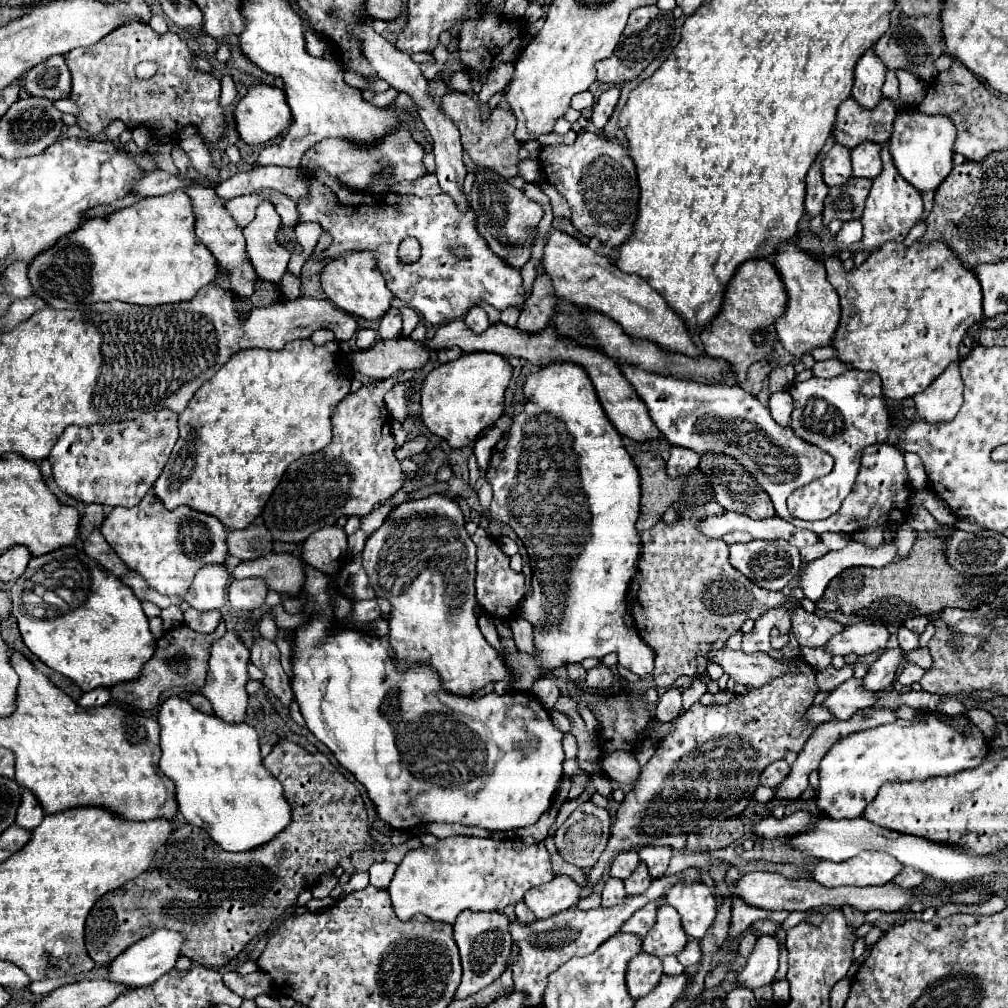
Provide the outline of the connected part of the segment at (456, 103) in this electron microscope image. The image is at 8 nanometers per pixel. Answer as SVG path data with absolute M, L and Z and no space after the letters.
M446 93L440 99L440 105L442 105L444 113L458 125L464 151L472 157L476 167L494 169L498 175L502 175L506 179L518 175L518 163L520 163L518 149L520 149L520 145L516 145L516 139L514 139L516 117L510 111L494 109L492 115L488 117L488 121L480 121L478 103L464 93Z

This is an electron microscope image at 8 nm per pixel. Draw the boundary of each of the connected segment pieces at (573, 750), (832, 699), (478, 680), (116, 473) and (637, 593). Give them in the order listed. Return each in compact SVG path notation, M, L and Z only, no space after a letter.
M566 733L564 739L562 739L562 747L564 747L564 753L566 753L566 759L574 759L576 753L578 753L578 745L576 745L576 739Z
M850 677L844 681L838 689L830 693L830 697L824 701L824 705L834 713L836 719L850 719L858 709L872 707L880 695L868 693L862 685L862 679Z
M428 497L398 505L388 515L384 525L368 537L366 547L362 551L362 563L374 593L386 597L392 605L388 619L388 639L394 651L394 659L406 663L406 667L402 669L408 669L416 663L430 665L434 671L438 671L442 689L462 697L470 697L472 693L476 693L492 681L510 679L502 655L484 639L484 635L478 629L478 619L474 613L476 545L466 533L462 511L454 501L450 501L448 497Z
M170 409L144 413L136 419L126 419L120 423L108 423L108 425L72 425L68 427L56 445L52 447L48 461L52 465L54 479L58 487L68 493L70 497L82 501L82 503L100 503L110 507L132 507L136 505L154 485L154 481L160 477L174 443L178 441L178 415Z
M714 501L706 505L686 507L682 503L672 503L678 513L678 523L660 521L656 527L640 533L642 553L638 561L638 571L628 589L628 613L632 615L634 627L640 637L654 649L656 667L654 667L654 683L664 689L672 689L674 681L682 675L692 677L696 673L696 653L700 647L710 645L718 639L732 637L746 619L758 619L772 607L780 607L786 597L782 591L768 591L754 585L746 579L738 569L734 569L728 561L728 545L722 539L708 539L702 535L694 521L704 517L704 513L722 513L722 507Z

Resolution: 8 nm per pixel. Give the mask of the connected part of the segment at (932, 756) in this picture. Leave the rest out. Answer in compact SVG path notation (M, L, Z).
M918 715L912 721L896 719L888 727L880 725L844 737L820 763L820 785L816 789L818 811L830 819L854 819L862 815L868 801L888 781L926 781L928 777L978 767L986 757L988 743L976 725L970 725L968 731L968 735L960 735L934 715Z

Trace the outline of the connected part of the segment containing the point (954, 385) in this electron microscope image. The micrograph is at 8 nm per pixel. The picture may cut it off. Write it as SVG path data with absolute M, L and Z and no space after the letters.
M958 361L948 365L948 369L930 383L930 387L914 395L916 411L924 421L950 421L962 407L964 381L958 371Z

